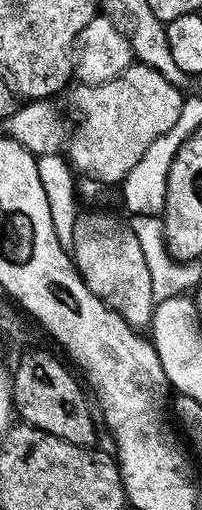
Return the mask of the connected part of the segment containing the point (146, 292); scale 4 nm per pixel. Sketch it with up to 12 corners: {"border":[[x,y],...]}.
{"border":[[81,211],[70,252],[91,292],[137,330],[152,279],[125,219]]}

